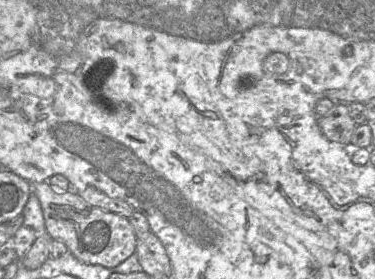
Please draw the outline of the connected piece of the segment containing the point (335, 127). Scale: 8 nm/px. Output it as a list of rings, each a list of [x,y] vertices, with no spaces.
[[[338,103],[327,116],[317,118],[317,124],[328,141],[340,146],[349,146],[357,126],[345,103]]]

